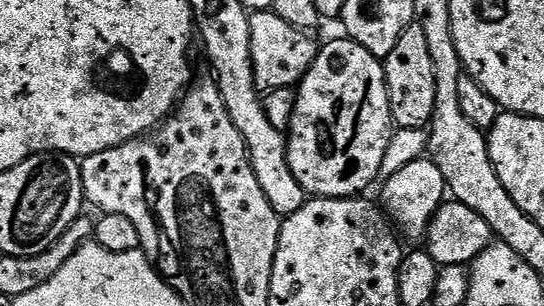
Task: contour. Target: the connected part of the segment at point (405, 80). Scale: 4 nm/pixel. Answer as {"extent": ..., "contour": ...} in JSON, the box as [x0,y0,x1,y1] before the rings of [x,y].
{"extent":[384,21,436,128],"contour":[[[417,21],[410,23],[408,29],[400,33],[400,41],[396,41],[396,49],[388,53],[384,66],[390,112],[395,124],[399,128],[425,128],[430,122],[436,103],[436,73],[432,73],[432,53],[428,53],[424,29],[420,29]]]}

